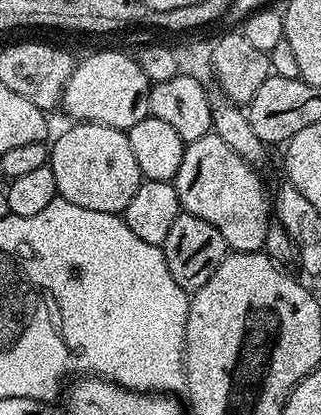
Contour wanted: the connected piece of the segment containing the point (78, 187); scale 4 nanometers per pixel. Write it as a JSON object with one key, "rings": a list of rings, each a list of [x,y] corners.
{"rings":[[[71,124],[48,149],[48,164],[56,176],[60,197],[78,207],[108,214],[123,214],[139,189],[142,176],[132,152],[129,134],[104,124]]]}

